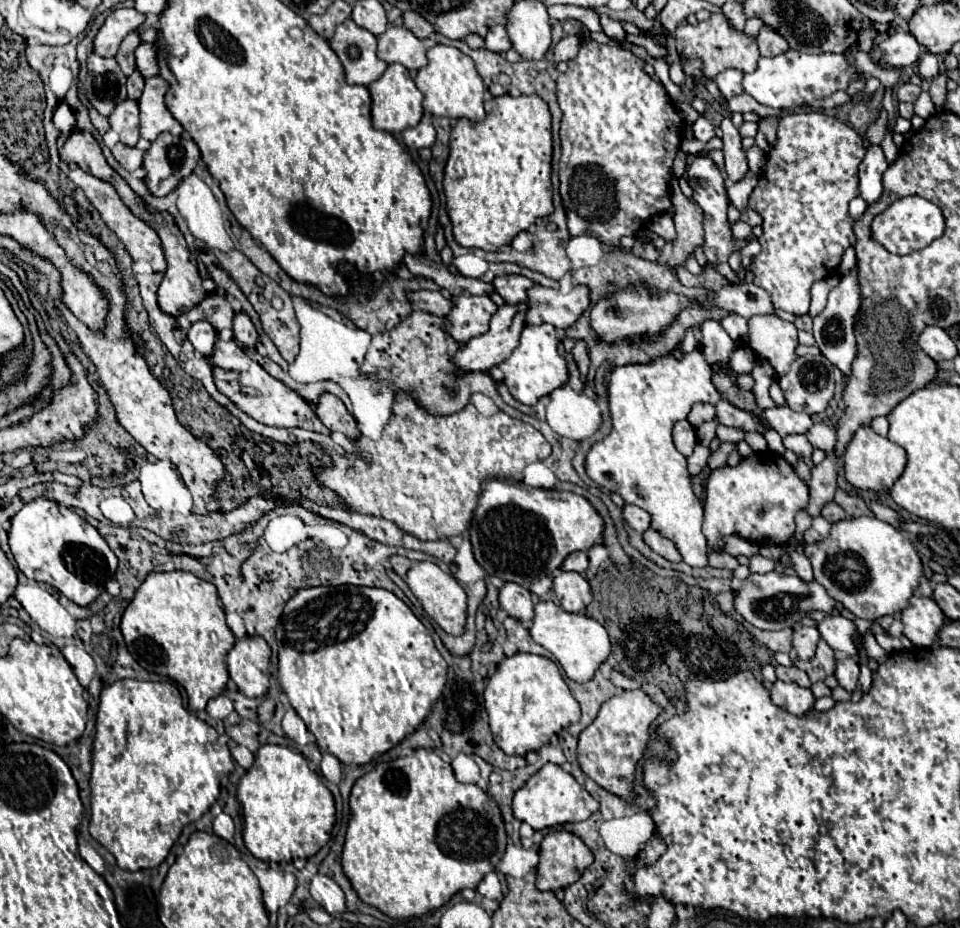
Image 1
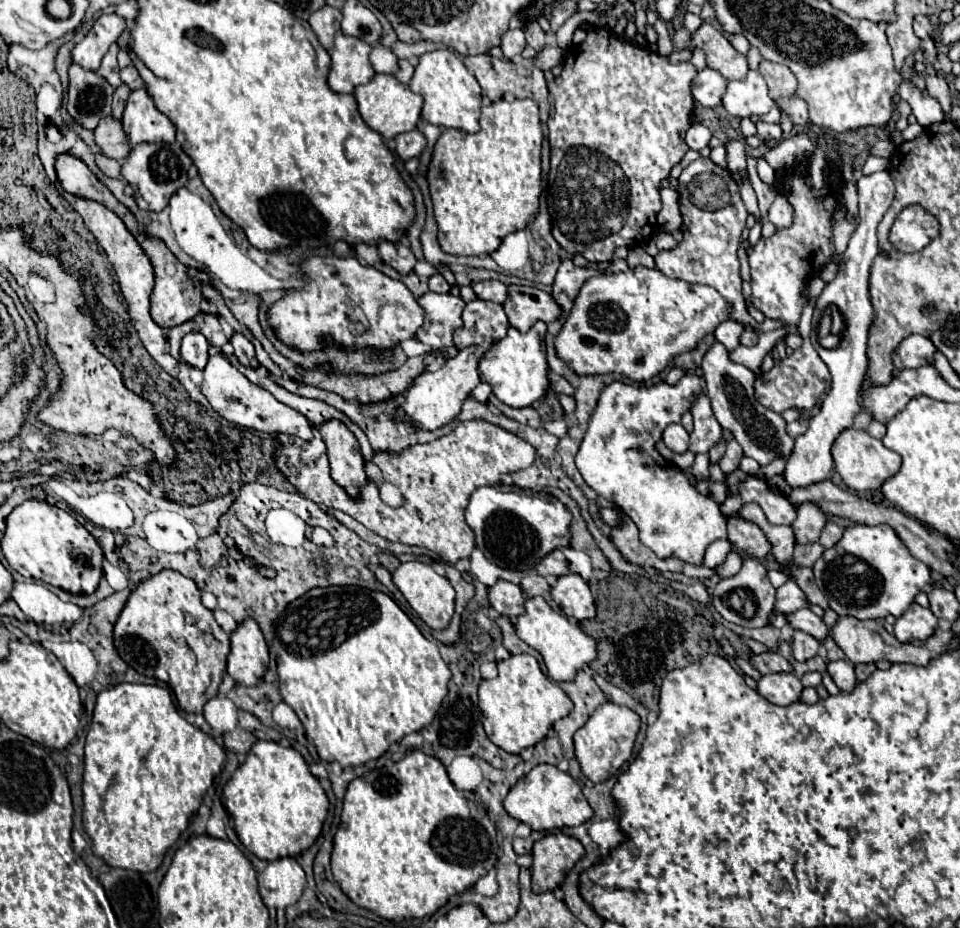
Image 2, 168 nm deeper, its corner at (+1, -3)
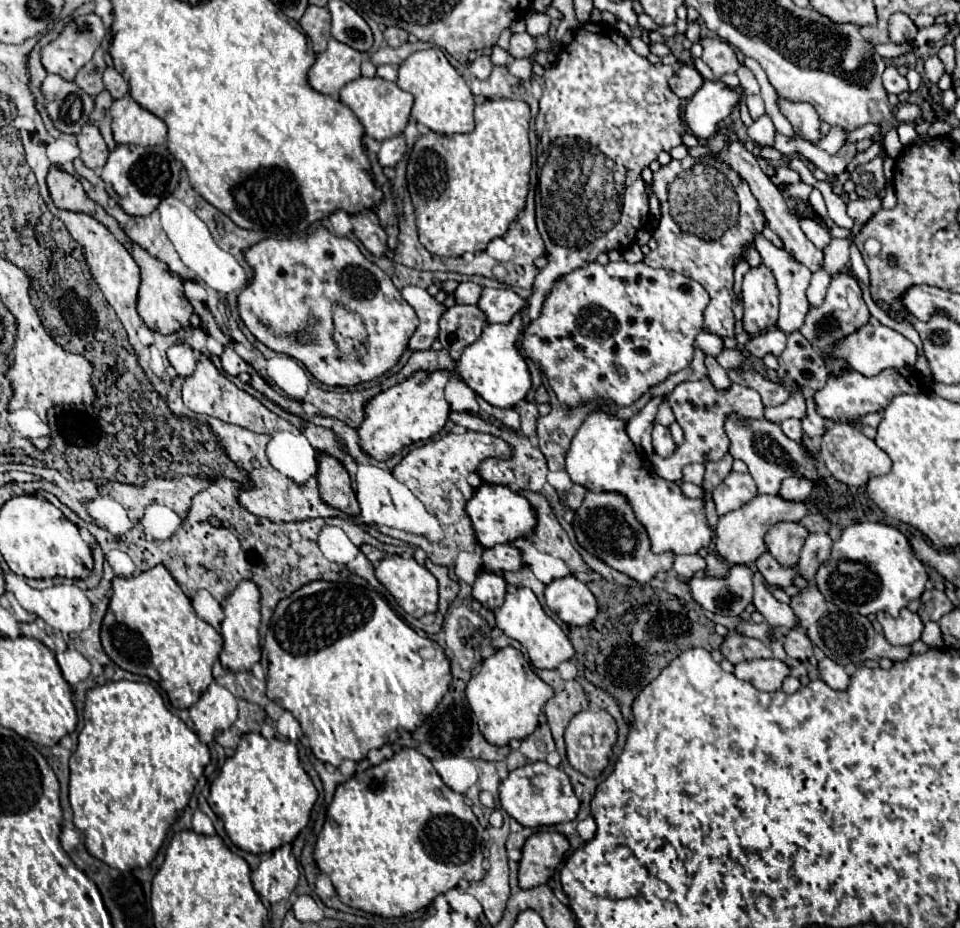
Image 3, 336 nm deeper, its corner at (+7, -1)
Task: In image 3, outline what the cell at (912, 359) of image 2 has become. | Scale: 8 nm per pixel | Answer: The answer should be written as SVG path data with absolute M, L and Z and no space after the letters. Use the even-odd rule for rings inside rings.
M875 320L863 324L861 328L857 328L853 334L845 336L843 340L839 340L833 350L831 350L831 358L835 360L845 360L847 368L863 374L863 376L875 376L885 368L913 368L917 362L917 348L913 342L909 342L905 336L901 336L899 332L879 324Z

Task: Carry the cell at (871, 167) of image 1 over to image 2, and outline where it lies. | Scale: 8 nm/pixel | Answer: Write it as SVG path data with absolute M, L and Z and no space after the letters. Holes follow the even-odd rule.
M875 172L869 176L861 176L857 180L859 192L859 224L849 240L849 246L843 254L841 272L825 286L823 294L813 312L813 328L811 328L811 344L821 356L821 360L829 366L833 376L833 384L825 400L821 402L821 412L809 420L809 428L805 434L795 438L793 454L785 468L785 480L791 488L809 486L821 480L827 480L833 472L833 456L831 448L837 436L851 428L853 418L861 412L861 382L867 370L867 332L873 322L873 306L869 302L869 268L873 258L877 256L877 224L893 202L895 186L889 172Z

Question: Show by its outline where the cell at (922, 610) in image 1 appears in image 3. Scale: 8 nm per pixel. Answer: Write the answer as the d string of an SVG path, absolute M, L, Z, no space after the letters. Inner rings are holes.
M903 608L897 618L889 616L887 612L877 612L877 620L883 626L883 634L889 644L893 646L909 646L919 640L923 632L923 622L919 614Z

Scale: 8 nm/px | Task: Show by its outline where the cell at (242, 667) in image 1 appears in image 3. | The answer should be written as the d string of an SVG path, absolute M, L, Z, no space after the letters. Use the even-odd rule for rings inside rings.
M243 580L237 584L237 588L223 600L223 622L221 622L221 636L223 636L223 650L221 650L221 664L227 670L243 672L251 670L255 662L261 658L261 646L259 646L259 608L261 608L261 594L255 582Z

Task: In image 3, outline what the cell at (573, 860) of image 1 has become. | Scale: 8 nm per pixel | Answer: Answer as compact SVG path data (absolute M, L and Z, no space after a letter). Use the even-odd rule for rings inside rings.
M535 832L523 846L519 860L519 886L535 888L547 884L563 854L569 850L569 842L559 832Z

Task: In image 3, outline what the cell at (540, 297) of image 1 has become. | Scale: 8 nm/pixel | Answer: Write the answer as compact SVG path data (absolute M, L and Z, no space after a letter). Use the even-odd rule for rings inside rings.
M483 288L477 308L487 316L489 324L509 322L521 308L525 300L519 298L511 288Z

